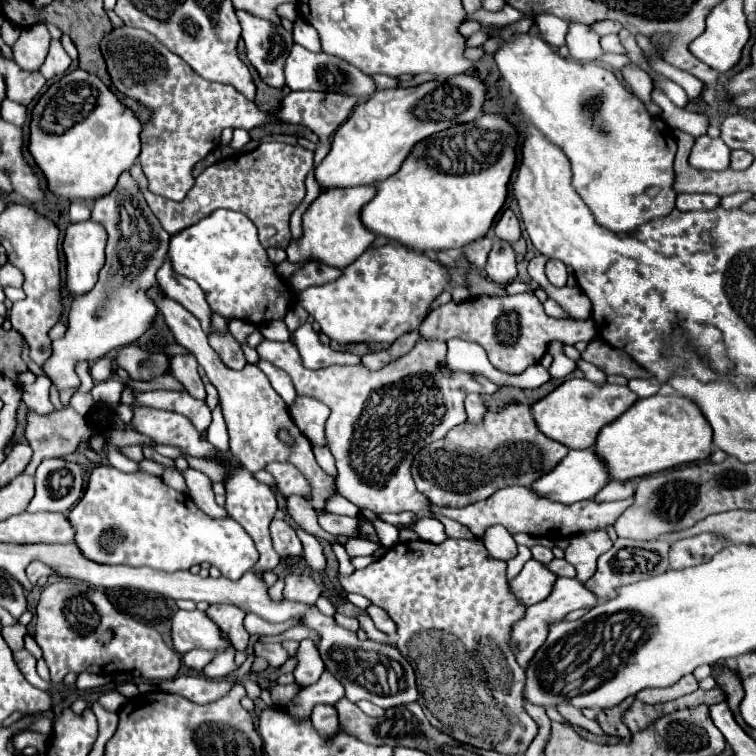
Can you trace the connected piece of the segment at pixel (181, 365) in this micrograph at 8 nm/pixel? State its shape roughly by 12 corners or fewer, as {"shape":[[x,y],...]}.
{"shape":[[192,353],[172,357],[172,375],[194,399],[206,399]]}

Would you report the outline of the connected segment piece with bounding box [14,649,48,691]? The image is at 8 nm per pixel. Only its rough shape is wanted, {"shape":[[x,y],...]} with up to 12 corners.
{"shape":[[26,649],[14,653],[18,669],[34,687],[48,683],[36,673],[36,659]]}

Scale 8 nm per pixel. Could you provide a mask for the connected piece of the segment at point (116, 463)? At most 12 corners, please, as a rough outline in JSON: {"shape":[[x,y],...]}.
{"shape":[[106,445],[112,467],[124,473],[140,471],[140,465],[130,461],[114,445]]}

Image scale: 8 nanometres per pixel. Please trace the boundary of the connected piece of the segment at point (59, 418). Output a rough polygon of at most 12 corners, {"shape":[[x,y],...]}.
{"shape":[[64,389],[64,409],[26,413],[24,437],[34,473],[46,457],[66,457],[90,439],[88,423],[70,407]]}

